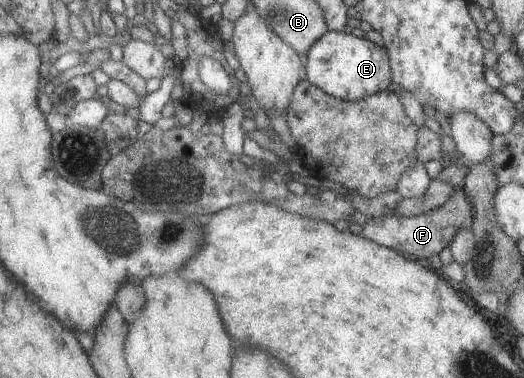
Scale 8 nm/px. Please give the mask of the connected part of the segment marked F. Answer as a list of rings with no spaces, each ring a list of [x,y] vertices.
[[[455,188],[455,193],[445,200],[442,206],[431,210],[426,214],[412,215],[405,217],[402,215],[369,217],[362,225],[362,236],[373,240],[382,246],[399,251],[406,257],[413,259],[426,258],[438,254],[440,250],[450,245],[452,235],[458,227],[471,228],[471,206],[469,200],[463,193],[463,188]]]

